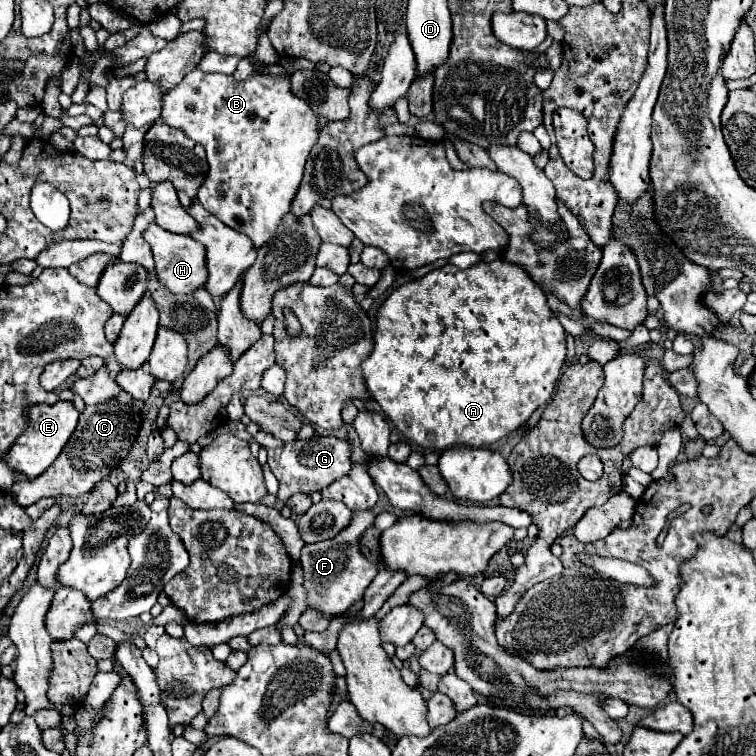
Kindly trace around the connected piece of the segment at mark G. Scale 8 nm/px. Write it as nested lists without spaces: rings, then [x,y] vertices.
[[[256,433],[254,437],[268,451],[268,465],[270,465],[272,473],[276,475],[276,479],[280,481],[280,491],[278,491],[280,501],[286,501],[288,497],[292,497],[296,493],[310,495],[312,491],[322,491],[330,483],[342,479],[352,467],[350,445],[346,441],[342,441],[342,439],[336,439],[336,437],[314,435],[308,441],[296,439],[292,443],[274,441],[266,433]]]

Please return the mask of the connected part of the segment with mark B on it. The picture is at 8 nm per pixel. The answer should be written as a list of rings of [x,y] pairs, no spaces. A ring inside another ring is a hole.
[[[194,69],[174,89],[164,93],[162,121],[182,129],[206,149],[208,175],[198,189],[200,205],[232,229],[248,235],[254,249],[270,241],[278,221],[290,211],[304,175],[304,163],[318,139],[318,117],[302,99],[292,95],[290,79],[284,75],[270,77],[256,73],[248,81],[236,81],[234,75],[202,73],[200,69]]]

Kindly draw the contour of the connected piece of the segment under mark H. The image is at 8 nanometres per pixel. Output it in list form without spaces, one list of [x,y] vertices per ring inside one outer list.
[[[152,223],[144,231],[144,241],[150,245],[156,265],[156,277],[166,285],[172,293],[192,293],[194,289],[202,287],[206,281],[206,259],[204,259],[204,245],[194,241],[190,235],[176,235],[168,233],[156,223]]]

